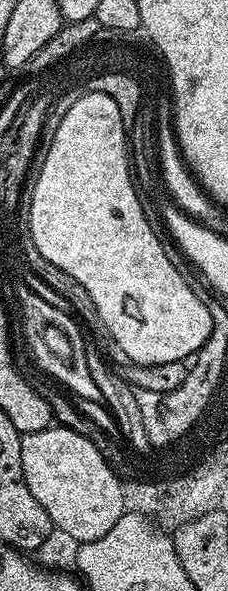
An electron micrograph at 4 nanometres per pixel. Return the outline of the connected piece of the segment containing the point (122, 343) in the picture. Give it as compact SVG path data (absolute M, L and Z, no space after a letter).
M97 92L77 99L68 114L64 114L60 126L56 126L56 138L50 143L36 190L32 190L30 234L43 259L60 266L64 274L72 274L84 286L86 299L98 315L101 327L106 327L107 334L130 364L186 362L204 346L212 330L212 316L208 314L208 306L192 294L188 282L168 262L152 234L125 154L125 128L114 100Z

